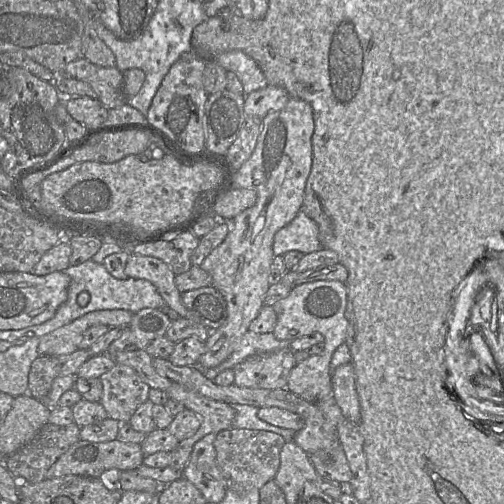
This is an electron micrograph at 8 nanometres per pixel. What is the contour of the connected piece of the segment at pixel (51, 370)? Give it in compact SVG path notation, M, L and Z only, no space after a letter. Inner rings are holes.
M39 355L31 364L28 374L27 393L36 400L44 399L52 386L52 382L59 376L59 360L56 356Z

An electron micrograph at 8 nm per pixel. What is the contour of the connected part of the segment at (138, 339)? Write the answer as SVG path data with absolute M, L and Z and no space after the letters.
M145 308L133 314L128 326L138 349L146 350L156 338L164 337L171 320L162 309Z

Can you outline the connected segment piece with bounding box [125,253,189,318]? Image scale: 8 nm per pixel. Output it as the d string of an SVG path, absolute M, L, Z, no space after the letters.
M130 254L125 266L127 277L151 282L165 301L165 306L177 312L180 318L189 318L181 293L175 285L176 275L162 260Z

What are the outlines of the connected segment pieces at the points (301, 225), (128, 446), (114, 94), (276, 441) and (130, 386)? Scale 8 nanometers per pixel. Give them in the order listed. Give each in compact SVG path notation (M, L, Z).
M302 210L288 225L276 232L273 240L275 256L283 257L289 251L299 251L305 255L322 248L317 223Z
M79 440L71 446L58 460L50 467L46 478L59 478L66 475L76 475L99 478L101 474L109 469L119 471L136 471L143 465L144 454L142 447L135 443L123 443L119 440L110 442L90 442Z
M85 57L67 64L62 74L58 76L70 76L88 83L97 95L97 99L108 109L121 107L126 103L123 89L123 72L115 67L101 67L91 63Z
M231 427L217 433L214 441L216 459L227 489L240 496L246 496L252 489L260 489L273 480L279 468L280 451L285 442L279 434L265 430Z
M116 363L100 380L103 385L100 403L111 419L129 422L139 406L149 401L151 388L129 366Z

